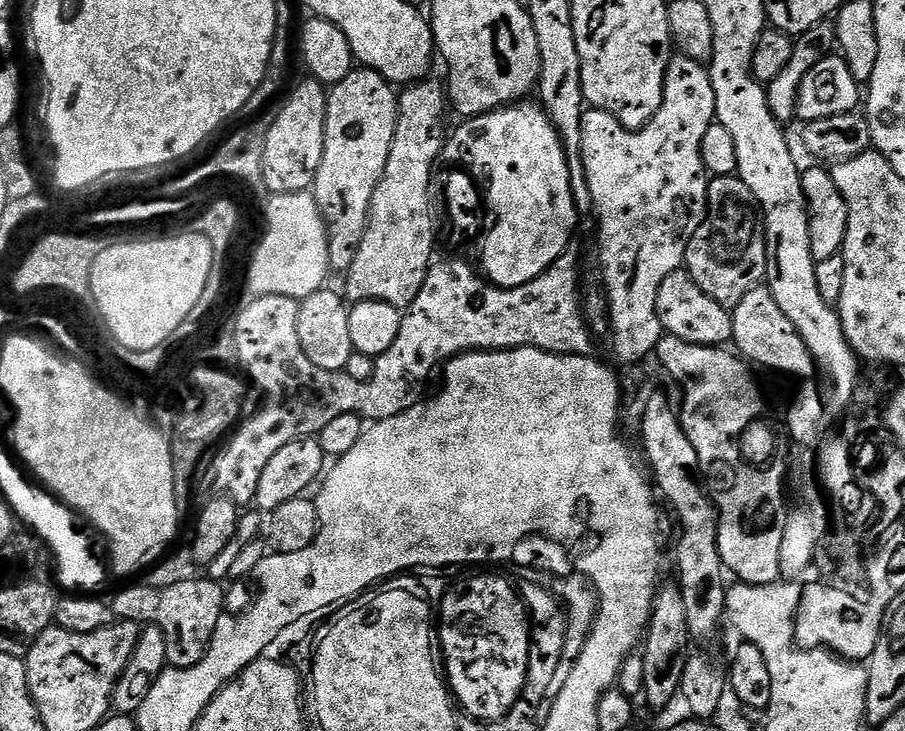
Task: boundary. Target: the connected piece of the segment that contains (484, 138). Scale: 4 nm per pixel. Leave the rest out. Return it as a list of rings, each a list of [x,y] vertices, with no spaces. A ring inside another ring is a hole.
[[[517,102],[507,108],[465,119],[464,125],[445,139],[439,158],[441,165],[460,164],[465,173],[477,177],[476,184],[484,191],[482,198],[490,202],[494,214],[500,215],[495,232],[486,232],[484,253],[479,260],[488,283],[497,284],[499,288],[522,286],[538,278],[538,274],[545,272],[559,256],[565,255],[578,219],[564,147],[539,103],[528,103]]]

